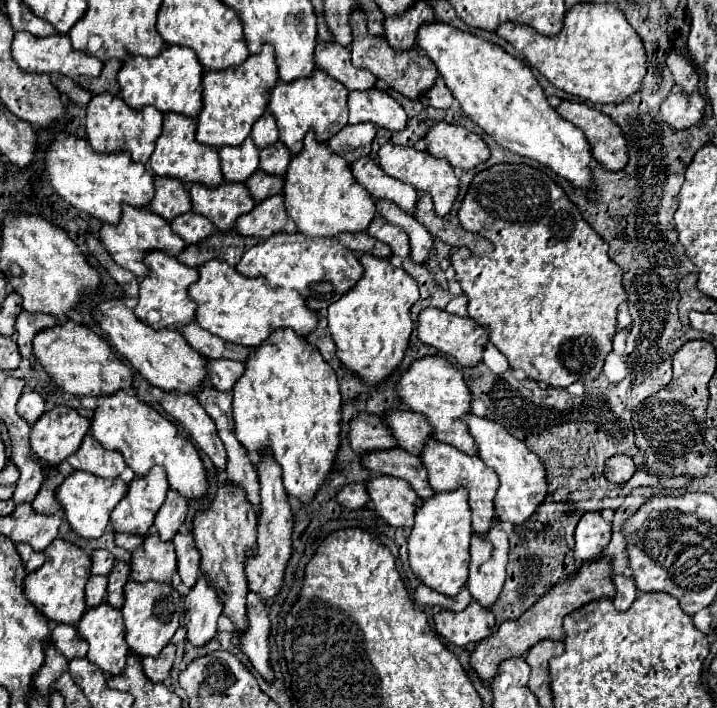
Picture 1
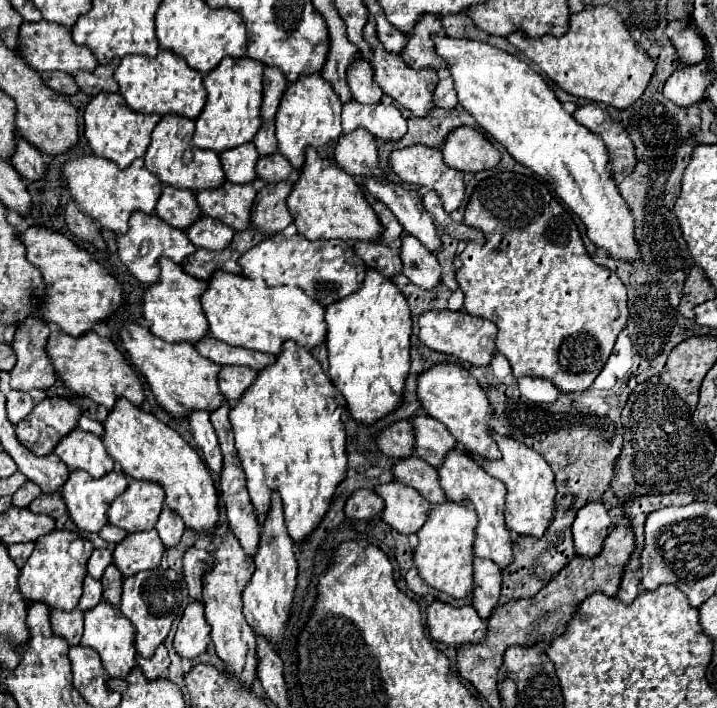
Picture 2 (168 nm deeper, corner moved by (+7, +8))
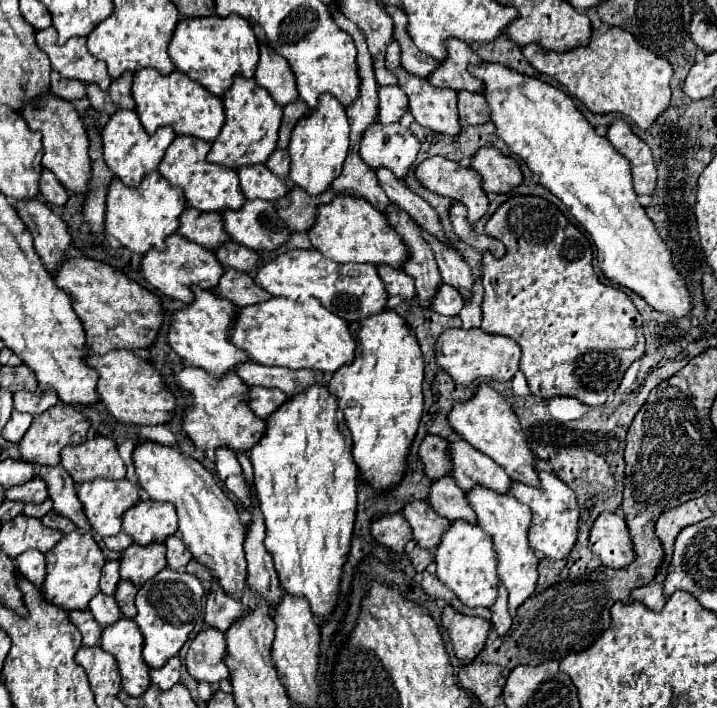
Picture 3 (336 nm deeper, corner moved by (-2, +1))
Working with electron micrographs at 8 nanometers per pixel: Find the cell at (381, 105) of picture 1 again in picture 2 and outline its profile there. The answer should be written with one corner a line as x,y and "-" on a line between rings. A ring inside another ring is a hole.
351,104
343,106
343,134
351,134
357,128
365,128
383,142
401,140
407,132
407,122
393,104

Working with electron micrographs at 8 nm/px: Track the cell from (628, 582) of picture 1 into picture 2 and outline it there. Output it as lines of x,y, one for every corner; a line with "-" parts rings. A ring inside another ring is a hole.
625,572
623,580
621,580
621,586
619,586
619,594
617,598
625,604
631,604
637,596
639,596
639,586
641,586
641,578
637,572

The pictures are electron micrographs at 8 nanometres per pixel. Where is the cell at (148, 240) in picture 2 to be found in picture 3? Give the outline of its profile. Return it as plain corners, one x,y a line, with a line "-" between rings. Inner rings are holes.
178,233
166,237
166,249
164,251
152,247
148,253
144,253
144,257
140,261
140,269
142,269
144,279
154,289
158,289
166,297
180,299
182,303
192,303
192,299
194,299
190,285
198,285
202,289
212,289
212,287
216,287
218,279
224,273
224,267
214,257
214,251
204,249
200,245
194,245
194,241
188,241
186,237
182,237

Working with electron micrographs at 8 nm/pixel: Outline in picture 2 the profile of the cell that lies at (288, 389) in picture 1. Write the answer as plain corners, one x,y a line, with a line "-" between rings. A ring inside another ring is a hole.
285,344
285,352
277,356
277,364
271,364
265,368
265,372
259,372
257,380
229,412
229,420
235,432
235,448
247,476
247,490
251,494
257,520
263,522
267,518
271,494
277,492
283,502
287,532
295,544
305,542
309,534
321,524
331,506
335,488
345,480
347,454
345,426
339,418
341,412
343,408
335,400
335,386
331,384
329,376
323,372
321,364
297,344

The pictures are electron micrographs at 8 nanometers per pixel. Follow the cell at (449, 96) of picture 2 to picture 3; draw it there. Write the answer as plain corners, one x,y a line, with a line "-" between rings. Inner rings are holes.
458,91
458,117
466,125
486,123
488,117
488,105
484,101
482,93
470,93
470,91

